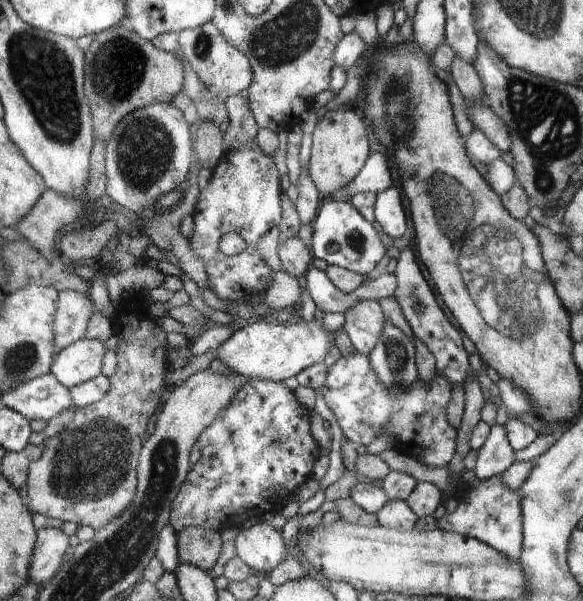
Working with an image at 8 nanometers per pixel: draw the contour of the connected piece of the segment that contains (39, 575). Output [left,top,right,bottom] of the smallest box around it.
[30,528,67,585]

